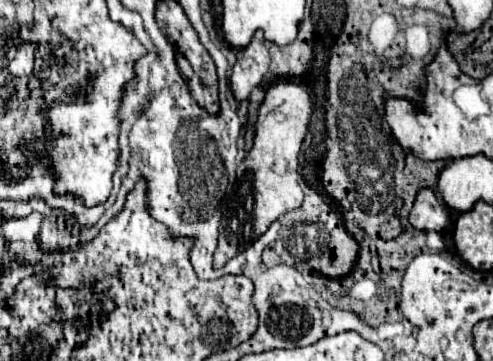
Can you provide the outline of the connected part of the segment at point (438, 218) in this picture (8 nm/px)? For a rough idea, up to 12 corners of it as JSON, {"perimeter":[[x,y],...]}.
{"perimeter":[[419,190],[409,212],[413,228],[441,232],[447,226],[443,200]]}

